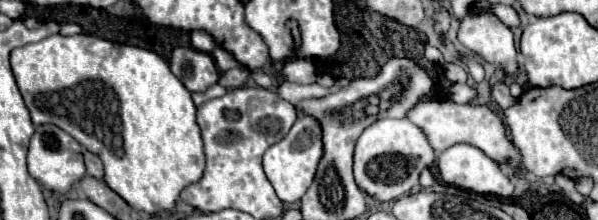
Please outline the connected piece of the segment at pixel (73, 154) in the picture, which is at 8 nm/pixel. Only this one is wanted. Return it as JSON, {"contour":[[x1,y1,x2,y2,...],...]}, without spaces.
{"contour":[[41,125,35,127,35,135,29,145,29,157,27,157,29,173,35,181,39,181,49,191,55,191,59,195,65,195,71,191,71,187,87,173,83,163,83,147,65,131,61,131,55,125]]}

